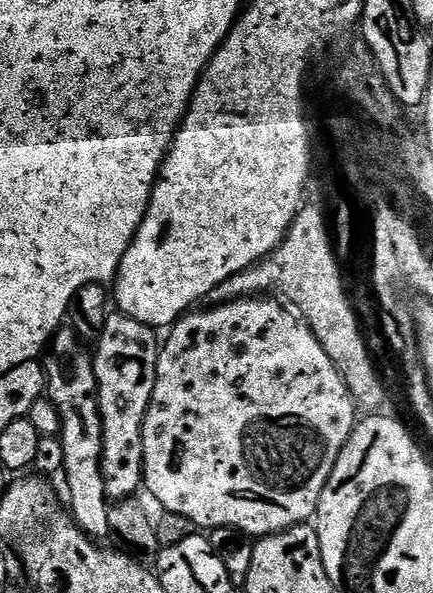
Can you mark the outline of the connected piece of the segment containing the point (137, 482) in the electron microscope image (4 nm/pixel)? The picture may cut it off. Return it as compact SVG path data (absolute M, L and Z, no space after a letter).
M114 311L107 316L106 326L102 332L102 337L96 342L96 348L93 350L92 360L94 363L94 378L98 384L96 390L96 404L98 407L98 413L102 416L102 464L100 466L100 476L104 486L105 496L110 496L114 501L122 501L125 497L133 495L137 489L141 490L144 485L144 421L146 419L146 412L150 406L150 400L152 399L152 391L156 387L156 367L158 366L158 351L160 348L160 337L156 334L155 326L145 325L143 321L138 321L135 317L127 317L125 313L121 311Z

